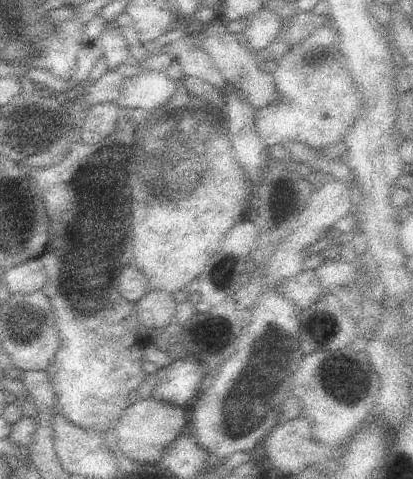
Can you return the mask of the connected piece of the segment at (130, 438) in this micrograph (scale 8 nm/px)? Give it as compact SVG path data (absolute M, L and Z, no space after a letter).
M151 396L149 399L138 397L133 405L128 405L115 427L117 449L135 463L161 463L167 448L190 427L185 427L187 415L181 406L163 403Z

